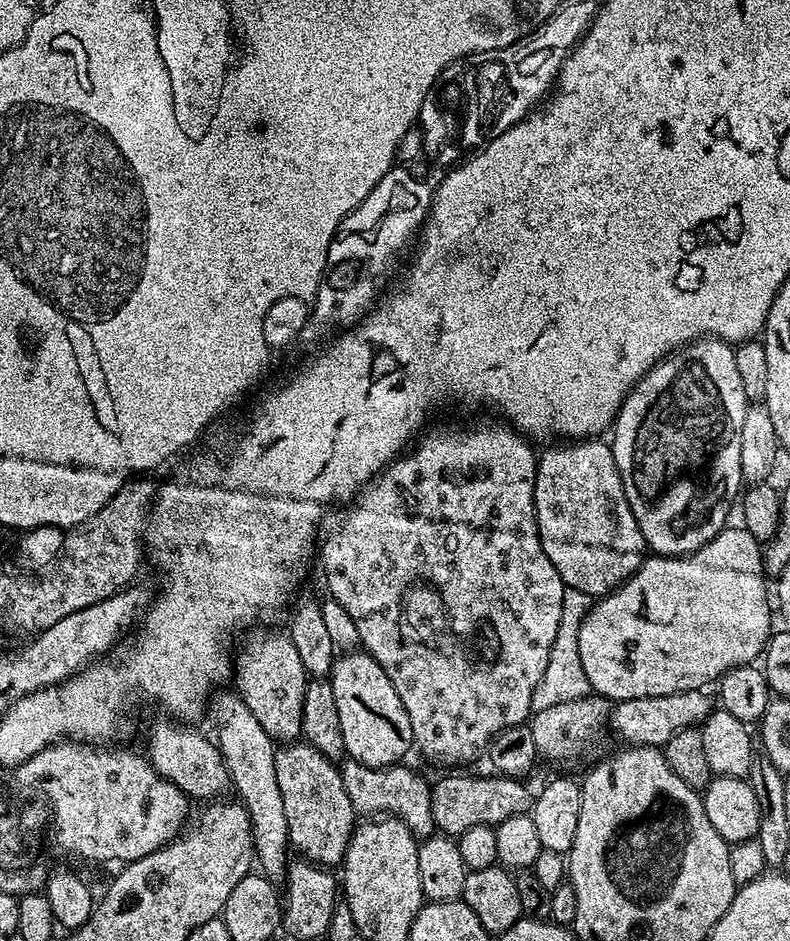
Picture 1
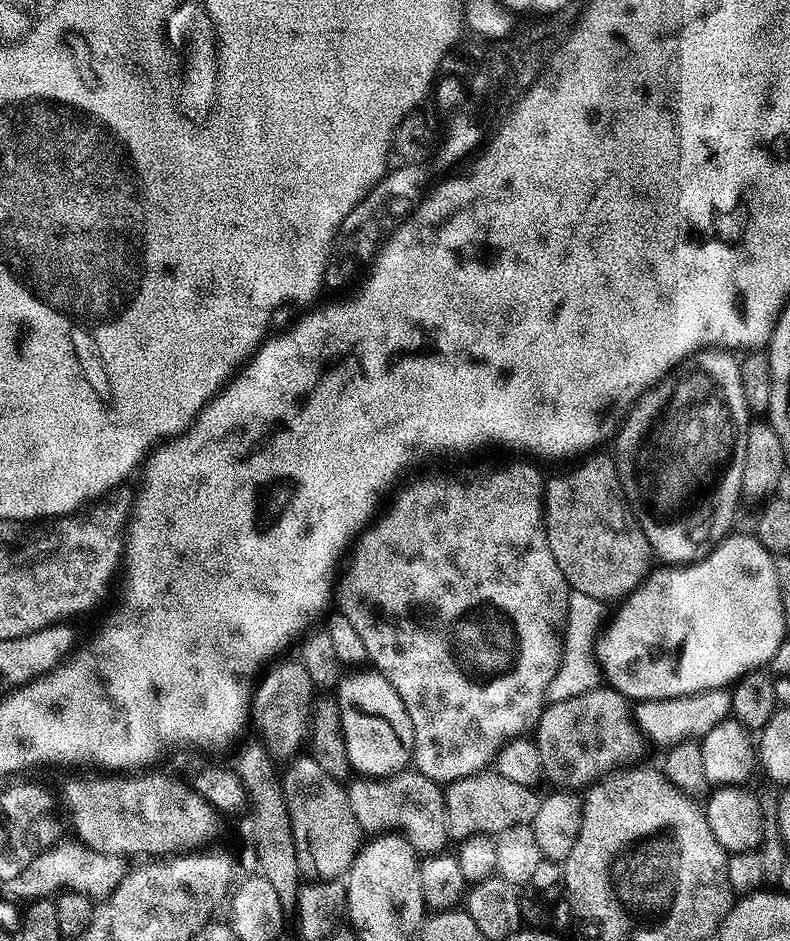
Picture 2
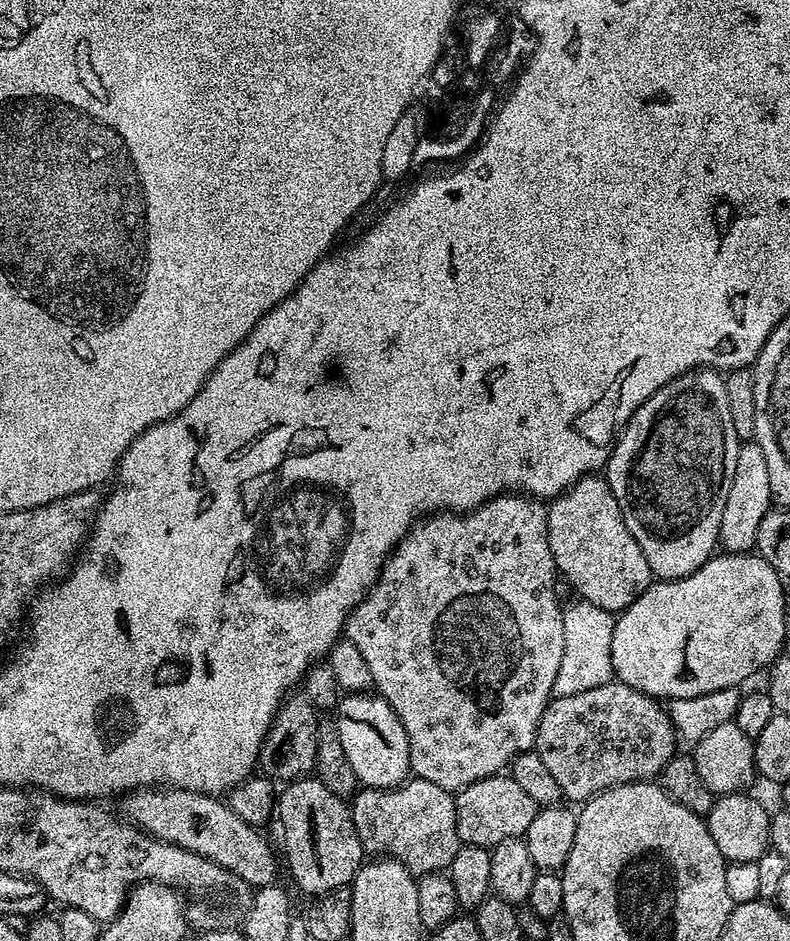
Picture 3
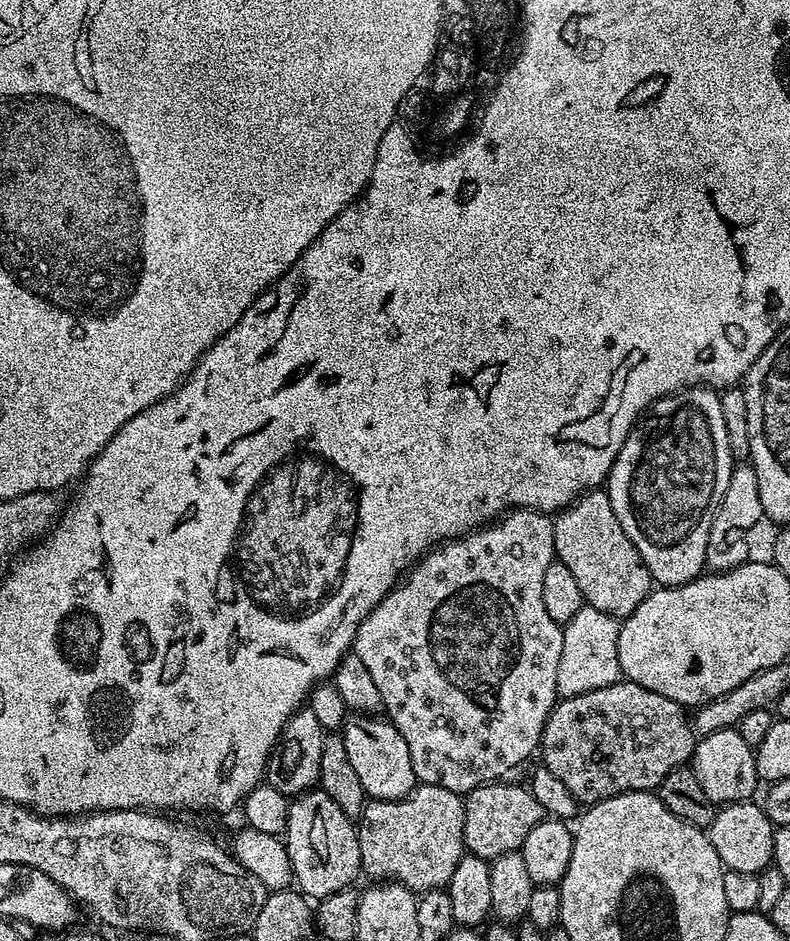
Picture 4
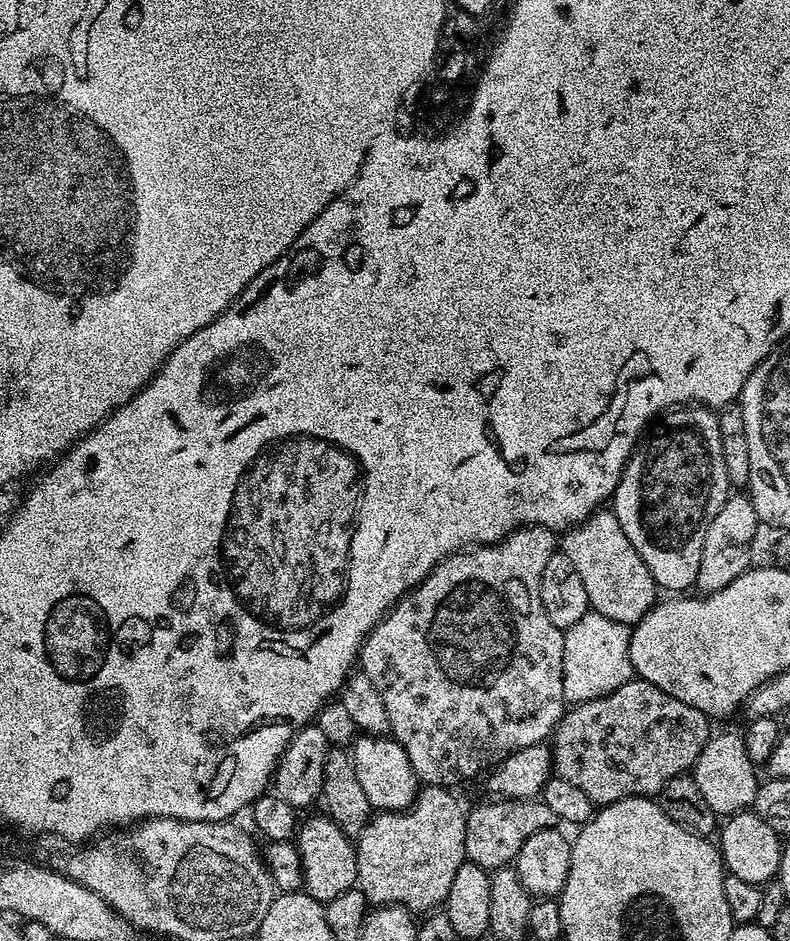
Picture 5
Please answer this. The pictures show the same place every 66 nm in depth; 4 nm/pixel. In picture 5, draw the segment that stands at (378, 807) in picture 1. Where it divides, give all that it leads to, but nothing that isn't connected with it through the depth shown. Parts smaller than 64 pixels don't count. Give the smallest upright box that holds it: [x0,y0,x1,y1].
[356,785,467,914]

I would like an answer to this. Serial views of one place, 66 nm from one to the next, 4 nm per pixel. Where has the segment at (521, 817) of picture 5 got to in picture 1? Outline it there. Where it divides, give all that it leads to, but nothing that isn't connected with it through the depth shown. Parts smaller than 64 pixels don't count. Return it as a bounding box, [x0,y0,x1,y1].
[431,775,534,838]

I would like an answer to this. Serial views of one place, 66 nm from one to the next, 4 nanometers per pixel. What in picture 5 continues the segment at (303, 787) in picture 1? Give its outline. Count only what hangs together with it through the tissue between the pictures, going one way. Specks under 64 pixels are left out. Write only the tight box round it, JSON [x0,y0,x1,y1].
[294,814,357,902]

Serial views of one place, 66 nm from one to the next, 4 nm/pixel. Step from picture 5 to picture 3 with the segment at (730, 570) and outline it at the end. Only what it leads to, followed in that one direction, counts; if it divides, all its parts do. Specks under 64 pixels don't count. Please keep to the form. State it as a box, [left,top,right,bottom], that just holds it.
[719,442,773,553]

